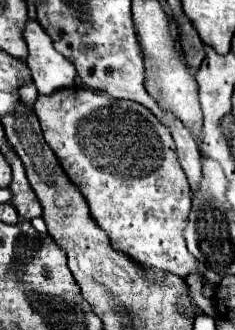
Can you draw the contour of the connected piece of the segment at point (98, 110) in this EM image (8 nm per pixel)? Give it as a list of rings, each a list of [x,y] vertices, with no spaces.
[[[68,87],[50,95],[38,95],[34,111],[40,119],[46,143],[60,159],[64,171],[84,193],[94,221],[108,233],[112,247],[144,267],[162,269],[178,277],[198,271],[198,261],[186,249],[184,227],[190,211],[190,185],[174,153],[170,131],[140,103],[114,99],[90,89]]]

